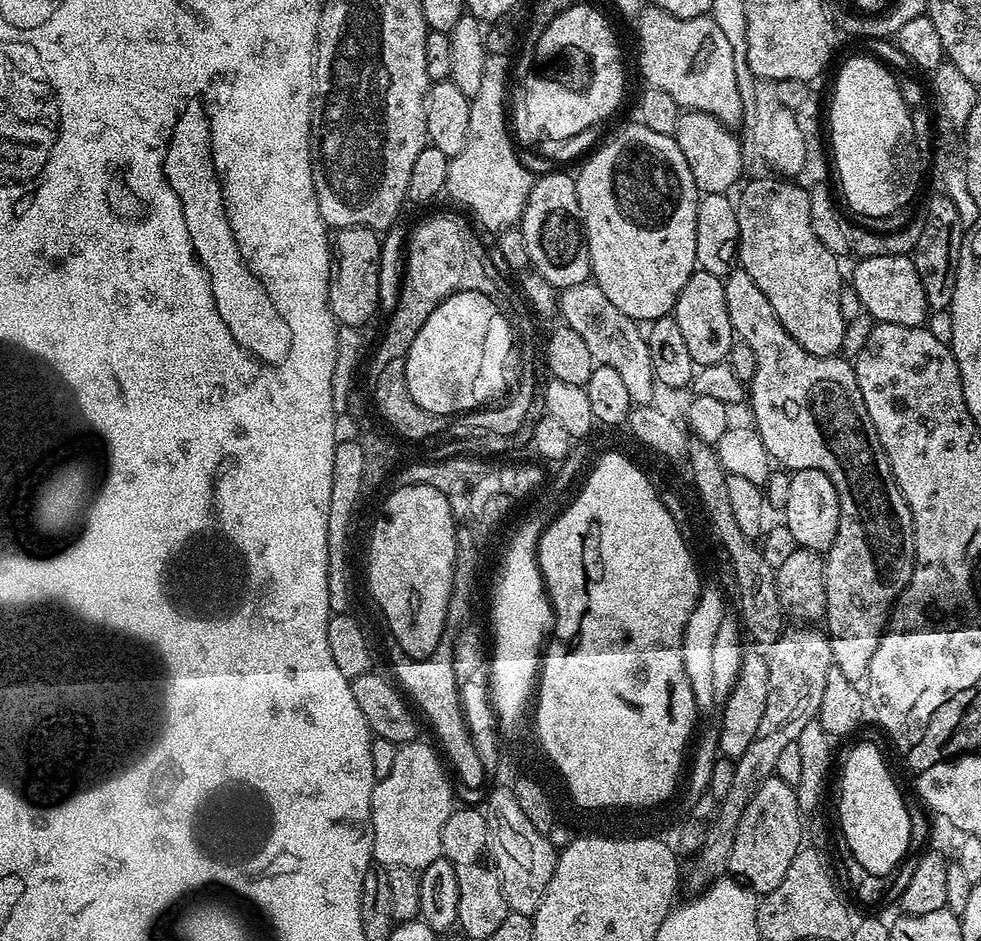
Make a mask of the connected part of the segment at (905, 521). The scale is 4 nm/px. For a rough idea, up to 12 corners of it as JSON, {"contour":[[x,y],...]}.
{"contour":[[744,268],[751,423],[838,490],[834,667],[863,681],[916,565],[912,515],[853,361],[802,350]]}

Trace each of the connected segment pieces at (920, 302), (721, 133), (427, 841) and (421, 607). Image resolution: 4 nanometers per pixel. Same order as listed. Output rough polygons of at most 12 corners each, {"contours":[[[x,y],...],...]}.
{"contours":[[[911,255],[866,257],[850,285],[881,324],[930,315]],[[681,111],[674,133],[701,193],[731,193],[746,155],[704,112]],[[399,745],[372,791],[385,869],[442,856],[454,784],[441,753]],[[402,485],[368,544],[368,588],[404,655],[440,632],[458,523]]]}

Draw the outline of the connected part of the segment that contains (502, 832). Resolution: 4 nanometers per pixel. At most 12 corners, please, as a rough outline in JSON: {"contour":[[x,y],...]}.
{"contour":[[507,787],[487,793],[488,854],[511,911],[533,917],[558,852]]}

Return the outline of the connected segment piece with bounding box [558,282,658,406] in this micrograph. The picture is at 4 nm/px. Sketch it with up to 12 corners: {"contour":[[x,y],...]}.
{"contour":[[595,282],[559,297],[559,319],[618,370],[633,405],[658,391],[641,325]]}

